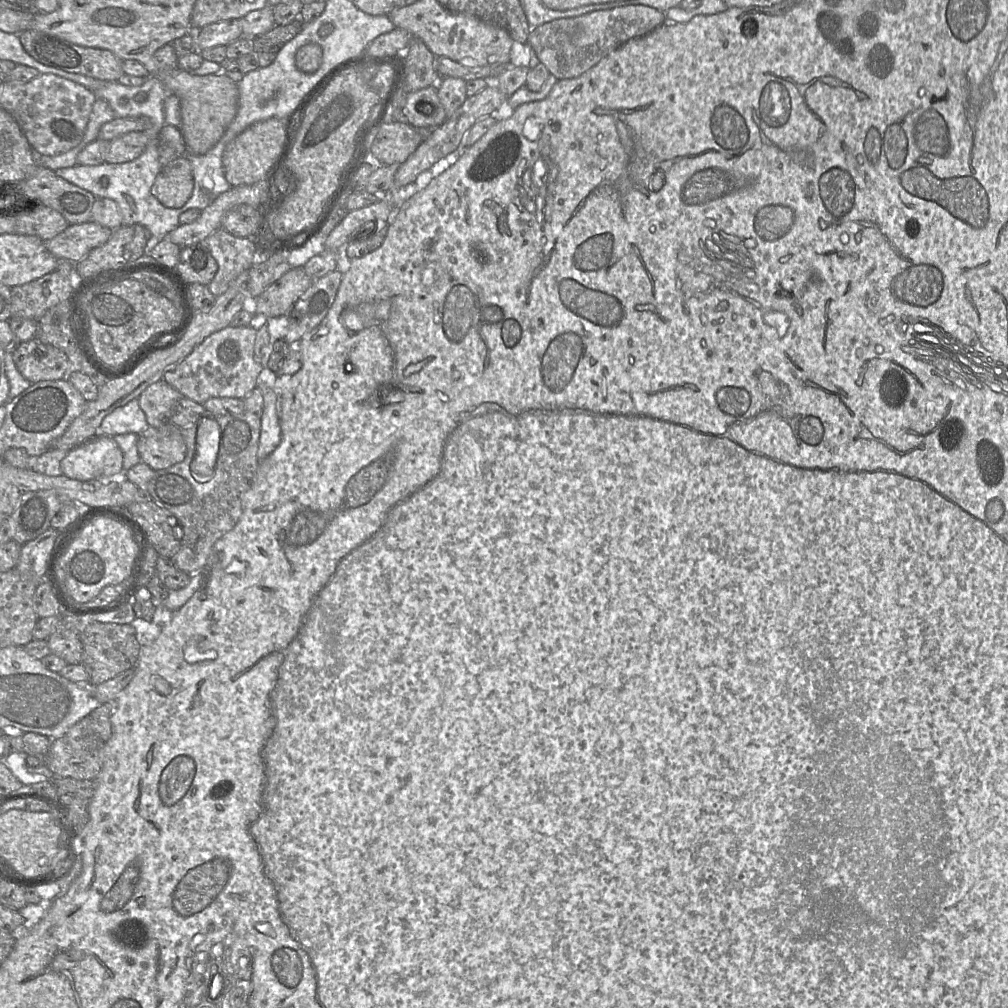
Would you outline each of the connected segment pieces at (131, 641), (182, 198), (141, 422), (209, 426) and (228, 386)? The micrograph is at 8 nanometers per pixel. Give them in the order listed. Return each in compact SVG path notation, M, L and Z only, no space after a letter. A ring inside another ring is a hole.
M90 622L81 632L80 642L82 644L82 665L88 673L88 681L91 686L98 686L131 668L134 668L135 673L135 665L141 646L137 641L136 631L132 625Z
M186 156L171 161L157 175L152 194L167 208L181 208L192 195L194 178L192 166Z
M134 399L105 416L98 429L98 435L111 437L126 433L142 435L150 429L138 400Z
M201 417L196 433L196 453L190 464L193 473L213 474L220 442L220 427L216 420Z
M227 326L208 336L183 361L163 374L163 380L185 398L203 404L210 398L244 399L257 387L264 368L254 357L256 329Z

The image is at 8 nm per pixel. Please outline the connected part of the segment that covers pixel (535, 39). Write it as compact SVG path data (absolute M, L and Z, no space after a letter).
M628 5L546 22L531 28L527 43L550 74L558 80L569 79L580 76L627 41L648 34L664 22L665 14L654 7Z

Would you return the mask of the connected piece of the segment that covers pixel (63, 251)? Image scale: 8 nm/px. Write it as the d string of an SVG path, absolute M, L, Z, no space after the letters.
M94 221L69 225L46 242L48 251L60 262L78 263L90 251L105 244L113 230Z

